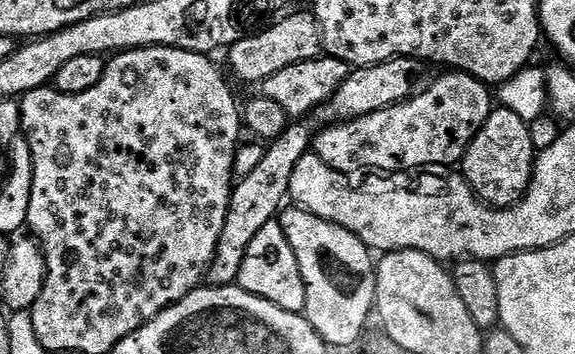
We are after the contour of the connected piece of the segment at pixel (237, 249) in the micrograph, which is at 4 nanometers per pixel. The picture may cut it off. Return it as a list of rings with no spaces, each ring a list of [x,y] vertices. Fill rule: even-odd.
[[[393,57],[384,63],[351,68],[344,83],[340,83],[338,90],[324,104],[318,106],[305,119],[287,124],[286,130],[265,146],[264,159],[260,159],[260,163],[252,171],[241,174],[231,188],[224,231],[220,235],[208,270],[208,281],[211,286],[232,285],[237,282],[244,255],[248,255],[252,239],[256,239],[260,227],[279,216],[290,191],[292,171],[296,171],[296,163],[300,163],[302,156],[311,152],[316,134],[329,126],[343,121],[354,121],[357,117],[372,115],[376,111],[405,101],[415,92],[418,68],[419,62],[412,57]]]

